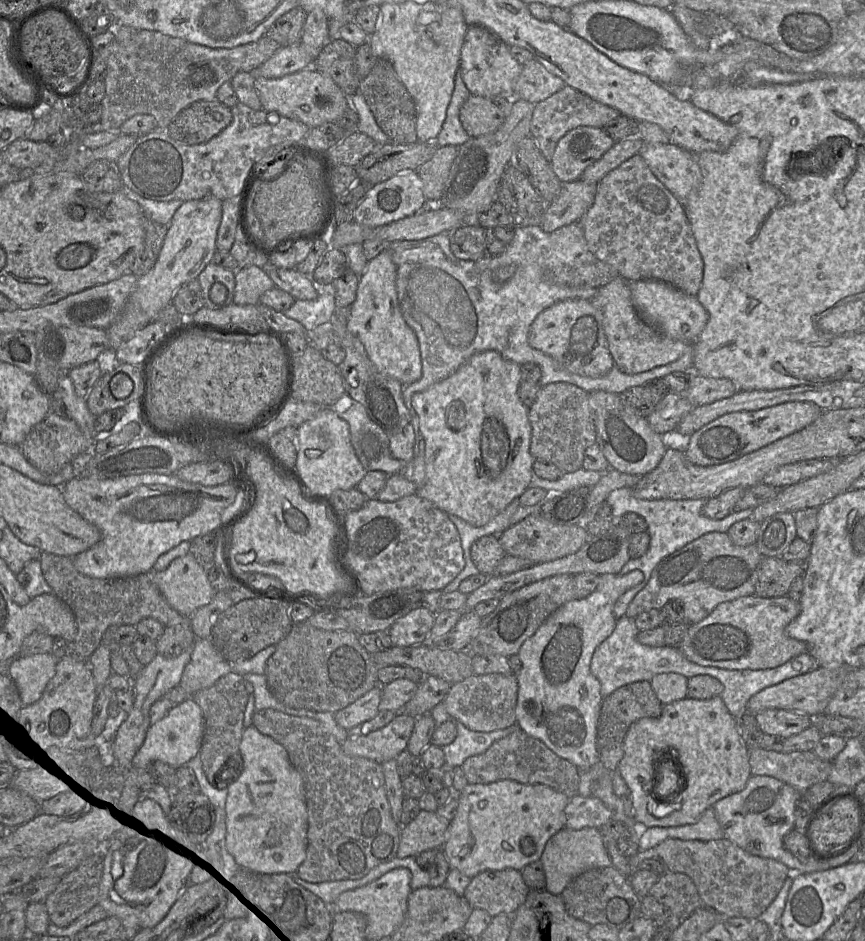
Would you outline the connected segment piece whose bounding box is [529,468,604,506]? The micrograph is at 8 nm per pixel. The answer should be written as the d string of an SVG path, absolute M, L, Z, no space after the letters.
M580 468L575 472L565 473L557 480L547 480L533 477L529 487L536 487L545 490L548 495L537 506L545 503L553 493L562 493L577 487L591 486L593 487L603 476L604 472L590 471Z

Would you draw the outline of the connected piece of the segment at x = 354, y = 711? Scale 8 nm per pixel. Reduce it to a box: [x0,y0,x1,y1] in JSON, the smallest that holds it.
[334,684,382,730]

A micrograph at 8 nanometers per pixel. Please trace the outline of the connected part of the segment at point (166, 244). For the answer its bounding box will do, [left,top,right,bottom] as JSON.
[106,197,222,351]

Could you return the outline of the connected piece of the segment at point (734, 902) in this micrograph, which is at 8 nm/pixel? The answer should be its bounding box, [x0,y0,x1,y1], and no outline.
[629,839,791,920]

